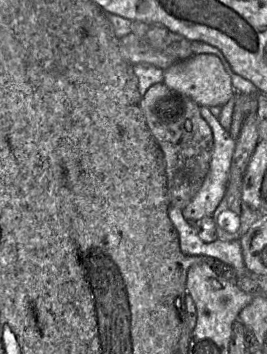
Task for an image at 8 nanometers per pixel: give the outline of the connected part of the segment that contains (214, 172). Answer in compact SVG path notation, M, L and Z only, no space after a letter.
M200 106L200 114L212 130L214 147L210 169L202 187L182 210L186 221L212 217L225 194L232 157L237 144L237 140L222 127L219 119L211 113L208 107Z

